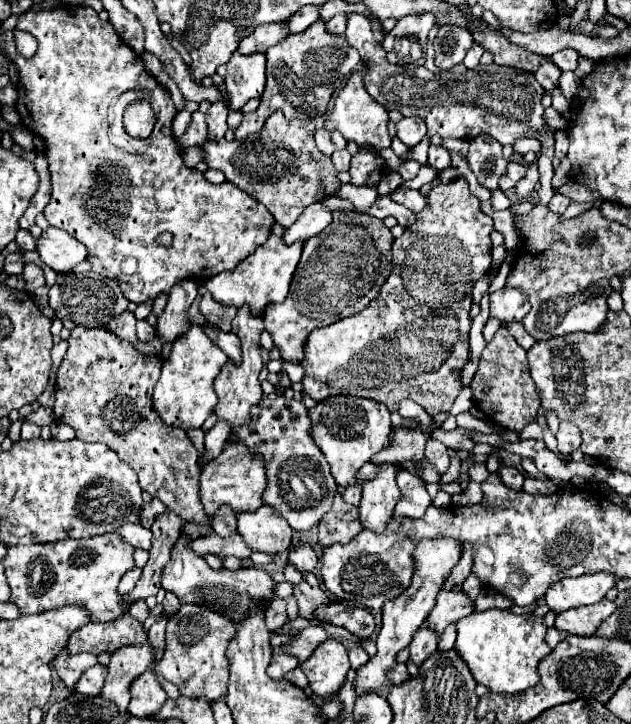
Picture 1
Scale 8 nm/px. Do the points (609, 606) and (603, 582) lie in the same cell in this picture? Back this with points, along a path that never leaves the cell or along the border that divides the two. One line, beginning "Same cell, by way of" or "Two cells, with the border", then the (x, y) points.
Two cells, with the border (557, 614), (561, 611), (568, 611), (569, 609), (574, 609), (577, 607), (593, 606), (595, 605), (595, 603), (600, 603), (605, 598)

